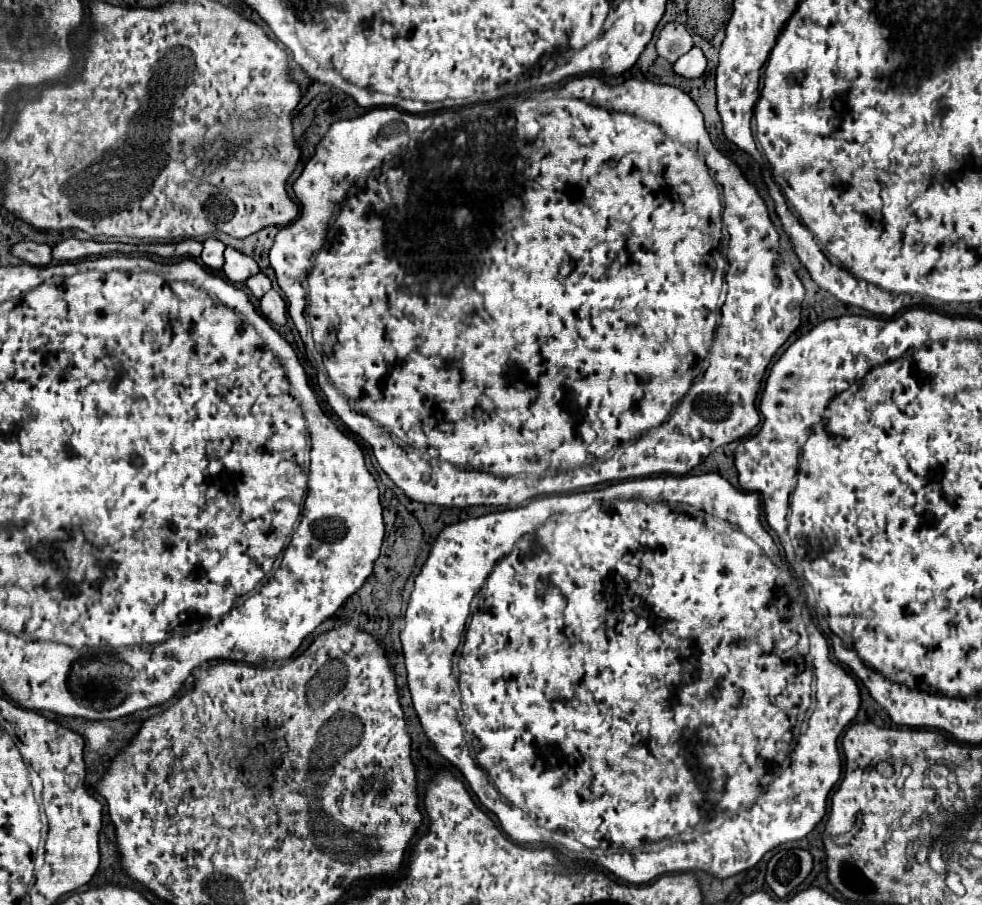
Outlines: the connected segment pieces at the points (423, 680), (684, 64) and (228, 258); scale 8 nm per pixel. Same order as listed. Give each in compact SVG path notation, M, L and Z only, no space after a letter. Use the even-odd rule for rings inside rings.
M702 473L702 474L698 474L698 475L691 475L691 474L687 474L687 475L682 475L682 477L674 477L674 475L666 475L666 477L648 477L648 479L634 479L634 481L622 481L622 483L616 483L616 485L608 485L608 487L602 487L602 489L596 489L596 491L582 491L582 493L570 493L570 495L552 495L552 497L542 497L542 499L534 499L534 501L532 501L532 503L528 503L528 505L524 505L524 507L516 507L516 509L504 509L504 511L496 511L496 513L488 513L488 515L484 515L484 517L476 517L476 519L468 519L468 521L460 521L460 523L452 523L452 525L448 525L448 527L444 527L444 529L442 529L442 531L440 531L440 533L438 533L438 537L436 537L436 541L434 541L434 543L432 543L432 549L430 549L430 555L428 555L428 559L426 559L426 563L424 563L424 567L422 567L422 571L420 571L420 573L418 573L418 577L416 577L416 581L414 581L414 591L412 591L412 593L410 593L410 601L408 601L408 609L406 609L406 613L404 613L404 629L402 629L402 631L400 631L400 641L402 641L402 647L404 647L404 659L406 659L406 669L408 669L408 687L410 687L410 695L412 695L412 703L414 703L414 709L416 709L416 715L418 715L418 719L420 719L420 723L422 723L422 729L424 729L424 733L426 733L426 737L428 737L428 739L430 739L430 741L432 741L432 745L434 745L434 749L436 749L436 751L438 751L438 755L440 755L440 757L442 757L442 759L446 759L446 761L448 761L448 763L450 763L450 765L454 765L454 767L456 767L456 769L458 769L458 771L460 771L460 773L462 773L462 777L464 777L464 779L466 779L466 781L468 781L468 785L470 785L470 789L472 789L472 791L474 791L474 795L476 795L476 797L478 797L478 799L480 799L480 803L482 803L482 805L484 805L484 807L486 807L486 809L488 809L488 811L492 811L492 813L494 813L494 815L496 815L496 817L498 817L498 821L500 821L500 825L502 825L502 829L504 829L504 831L506 831L506 833L508 833L508 835L510 835L510 837L512 837L512 839L514 839L514 841L516 841L516 843L520 843L520 845L548 845L548 847L552 847L552 849L554 849L554 851L556 851L556 853L560 853L560 855L566 855L566 857L568 857L568 859L572 859L572 861L590 861L590 863L594 863L594 865L598 865L598 867L604 867L604 869L606 869L606 871L608 871L608 873L612 873L612 875L616 875L616 877L618 877L618 879L622 879L622 881L626 881L626 883L632 883L632 885L644 885L644 883L650 883L650 881L654 881L654 879L658 879L658 877L660 877L660 875L666 875L666 873L690 873L690 871L692 871L692 869L694 869L694 871L704 871L704 873L708 873L708 875L712 875L712 877L718 877L718 879L724 879L724 877L732 877L732 875L736 875L736 873L740 873L740 871L746 871L746 869L750 869L750 867L754 867L754 865L756 865L756 863L758 863L758 861L760 861L760 859L762 859L762 855L764 855L764 853L766 853L766 851L770 851L770 849L774 849L774 847L778 847L778 845L782 845L782 843L788 843L788 841L800 841L800 839L804 839L804 837L806 837L806 835L808 835L808 833L810 833L810 831L812 831L812 829L814 829L814 827L816 827L816 825L818 825L818 823L820 823L820 821L822 821L822 817L824 817L824 815L826 815L826 801L828 801L828 793L830 793L830 789L832 789L832 787L834 787L834 785L836 785L836 783L838 783L838 779L840 779L840 773L842 773L842 759L840 759L840 753L838 753L838 745L836 745L836 741L838 741L838 737L840 737L840 733L842 733L842 731L844 731L844 727L848 727L848 725L850 725L850 723L852 723L852 721L854 721L854 717L856 717L856 713L858 713L858 709L860 709L860 689L858 689L858 683L856 683L856 679L854 679L854 677L852 677L852 675L848 675L848 673L846 673L846 671L844 671L844 667L840 667L840 665L836 665L836 663L832 663L832 661L830 661L830 657L828 657L828 653L830 653L830 651L828 651L828 643L826 643L826 639L824 639L824 635L822 635L822 633L820 633L820 631L818 631L818 629L816 629L816 625L814 625L814 623L812 623L812 617L810 617L810 611L808 611L808 607L806 607L806 601L804 601L804 595L800 595L800 591L798 591L798 583L796 583L796 581L794 581L794 577L792 577L792 575L790 575L790 571L786 571L786 569L788 569L788 567L778 567L778 565L776 565L776 563L774 563L774 561L776 561L776 559L770 559L770 557L776 557L776 559L778 559L778 563L780 563L780 565L784 565L784 563L782 563L782 561L780 561L780 557L778 557L778 547L776 547L776 543L774 543L774 539L772 539L772 537L770 537L770 533L768 533L768 531L766 531L766 529L764 529L764 527L762 527L762 523L760 523L760 495L758 495L758 493L748 493L748 491L740 491L740 489L736 489L736 487L734 487L734 485L732 485L732 483L728 483L728 481L726 481L726 479L724 479L724 477L722 477L722 475L718 475L718 473ZM476 595L478 595L478 599L476 599L476 611L472 611L472 615L470 615L470 625L468 625L468 629L466 629L466 619L468 619L468 613L470 613L470 603L472 603L472 599L474 599L474 597L476 597ZM464 629L466 629L466 637L464 637L464 645L462 645L462 651L460 651L460 659L458 659L458 669L460 669L460 681L456 681L456 679L454 679L454 677L452 677L452 657L454 657L454 653L456 653L456 649L458 649L458 645L460 645L460 641L462 641L462 635L464 635ZM804 719L808 719L808 722L809 722L809 719L810 719L810 723L808 723L808 729L806 729L806 733L802 733L802 735L800 735L800 727L802 727L802 723L804 723ZM796 739L798 739L798 745L796 745L796 749L794 749L794 753L792 753L792 763L790 763L790 767L788 767L788 769L786 769L786 771L784 771L784 773L782 773L782 775L780 775L780 777L778 777L778 779L776 779L776 781L774 781L774 777L776 777L776 767L778 767L778 763L776 763L776 761L778 761L778 759L780 759L780 753L782 753L782 751L790 751L790 747L792 747L792 743L794 743L794 741L796 741ZM722 813L736 813L736 815L732 815L732 817L730 817L730 819L726 819L726 821L724 821L724 823L722 823L722 825L720 825L720 827L718 827L718 829L712 829L712 831L707 831L707 830L706 830L706 829L703 829L703 825L704 825L704 823L705 823L705 821L710 821L710 823L712 823L712 821L714 821L714 819L716 819L716 817L722 817ZM684 833L690 833L690 835L694 835L694 833L696 833L696 839L692 839L692 841L690 841L690 843L688 843L688 842L684 842L684 843L672 843L672 841L674 841L674 837L676 837L676 835L684 835Z
M692 47L688 53L684 53L676 63L674 63L674 73L686 77L686 79L696 79L702 77L706 71L706 57L700 47Z
M226 247L224 251L224 273L232 283L244 283L248 277L256 275L260 269L256 261L232 247Z

